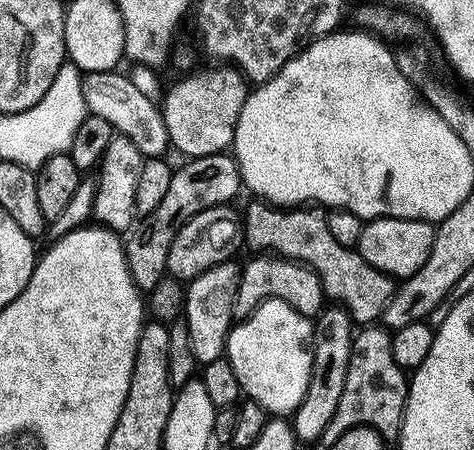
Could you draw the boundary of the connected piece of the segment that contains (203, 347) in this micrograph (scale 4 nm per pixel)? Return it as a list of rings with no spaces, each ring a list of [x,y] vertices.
[[[236,262],[217,264],[203,276],[191,281],[186,288],[186,319],[192,349],[197,365],[207,366],[225,359],[228,350],[228,333],[234,327],[232,311],[236,308],[236,295],[240,292],[242,272]]]

